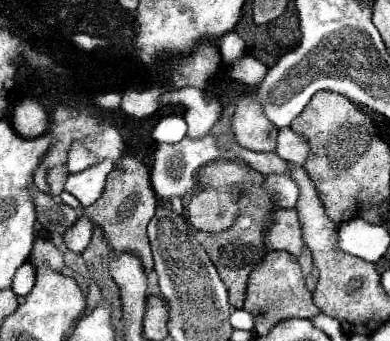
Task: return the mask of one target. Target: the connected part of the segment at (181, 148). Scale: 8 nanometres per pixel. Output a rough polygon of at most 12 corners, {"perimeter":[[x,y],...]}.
{"perimeter":[[230,107],[204,139],[158,145],[150,181],[162,199],[196,187],[196,171],[220,159]]}

